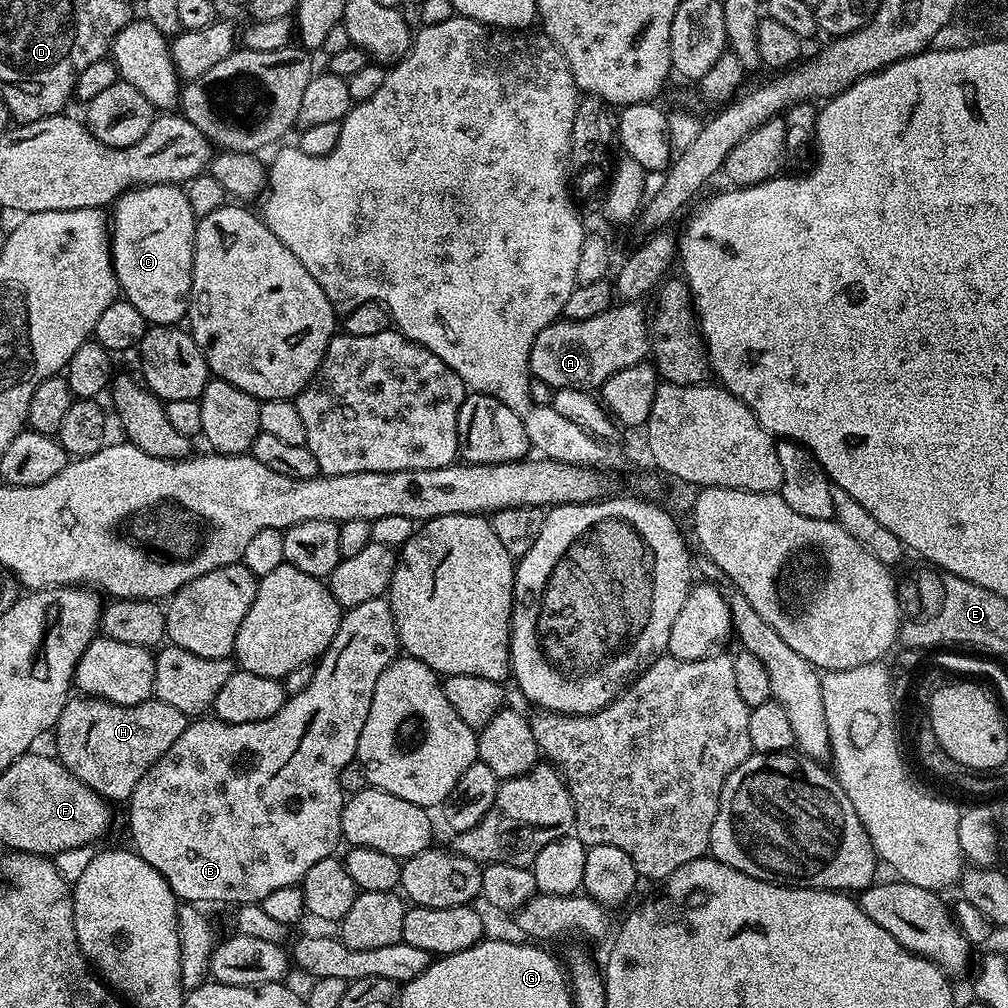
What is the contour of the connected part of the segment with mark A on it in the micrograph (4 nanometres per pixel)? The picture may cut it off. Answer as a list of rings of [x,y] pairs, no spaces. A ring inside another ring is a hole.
[[[620,302],[594,318],[555,320],[534,338],[534,346],[530,350],[530,362],[528,363],[529,373],[535,379],[548,383],[552,389],[599,389],[600,385],[606,382],[606,378],[610,378],[610,374],[618,374],[630,366],[641,363],[649,355],[650,320],[640,307],[641,305],[636,302]]]

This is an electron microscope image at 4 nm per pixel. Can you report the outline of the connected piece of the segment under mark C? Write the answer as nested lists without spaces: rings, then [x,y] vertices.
[[[179,184],[132,188],[111,205],[110,239],[116,280],[123,299],[129,300],[149,325],[179,325],[188,315],[197,219],[190,210],[190,198]]]

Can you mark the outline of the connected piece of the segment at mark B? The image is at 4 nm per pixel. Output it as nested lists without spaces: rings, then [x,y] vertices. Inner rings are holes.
[[[387,599],[371,600],[362,602],[358,606],[347,609],[341,615],[338,634],[334,634],[334,642],[325,650],[320,657],[314,670],[314,678],[310,678],[310,686],[302,690],[302,694],[287,697],[284,705],[270,718],[262,722],[242,722],[241,724],[227,724],[215,718],[196,718],[182,730],[178,737],[178,742],[158,758],[142,774],[138,786],[134,786],[132,799],[127,801],[128,808],[128,828],[132,831],[131,847],[170,886],[170,890],[175,894],[177,901],[191,902],[197,906],[209,906],[208,904],[232,904],[239,906],[242,904],[258,904],[263,902],[266,894],[271,894],[273,890],[282,890],[282,886],[291,884],[299,885],[303,881],[306,870],[314,866],[314,862],[322,862],[322,858],[333,855],[337,850],[336,843],[341,843],[340,819],[344,809],[345,794],[340,789],[338,774],[342,766],[353,763],[356,760],[358,750],[358,738],[362,734],[362,726],[366,722],[366,714],[370,714],[370,702],[372,701],[372,691],[374,686],[378,686],[378,678],[386,666],[390,666],[392,661],[398,656],[398,641],[396,639],[396,623],[392,607],[388,605]]]

